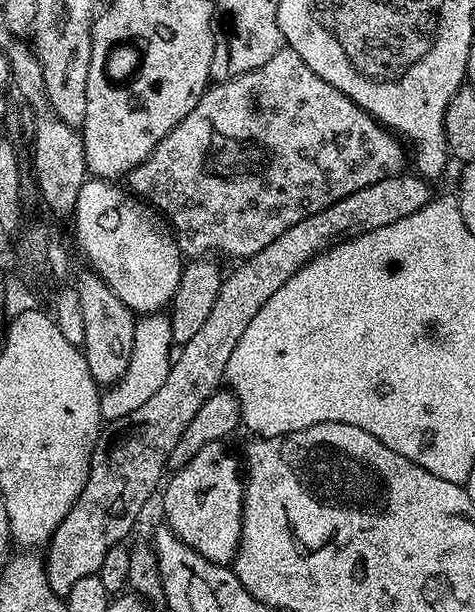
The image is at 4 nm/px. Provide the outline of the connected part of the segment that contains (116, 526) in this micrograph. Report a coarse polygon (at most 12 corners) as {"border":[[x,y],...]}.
{"border":[[415,172],[293,224],[222,279],[161,388],[112,421],[45,547],[66,596],[134,528],[265,300],[338,242],[421,212]]}

